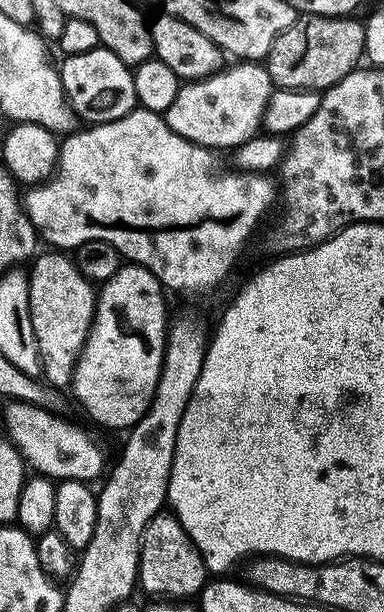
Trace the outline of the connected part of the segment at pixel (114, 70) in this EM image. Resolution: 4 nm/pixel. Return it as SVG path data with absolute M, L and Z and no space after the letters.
M84 51L76 55L65 67L59 68L59 82L64 102L73 114L77 126L84 131L104 131L113 126L114 118L123 121L137 114L138 102L130 82L130 71L118 57L109 51Z

